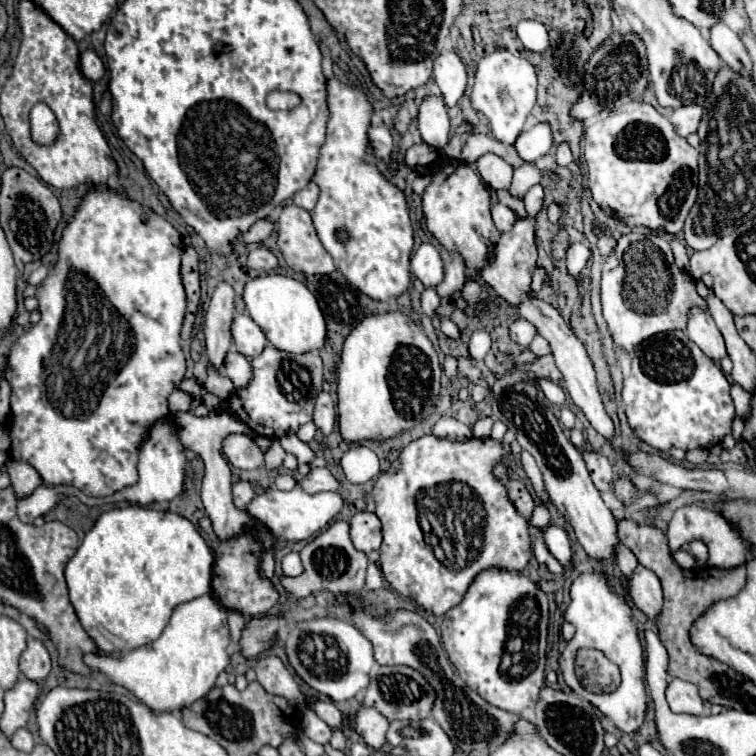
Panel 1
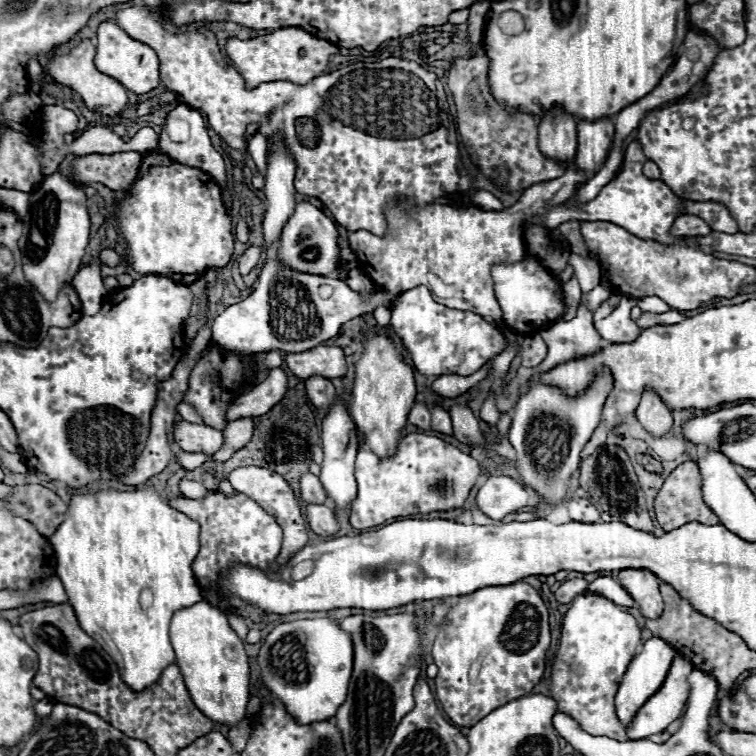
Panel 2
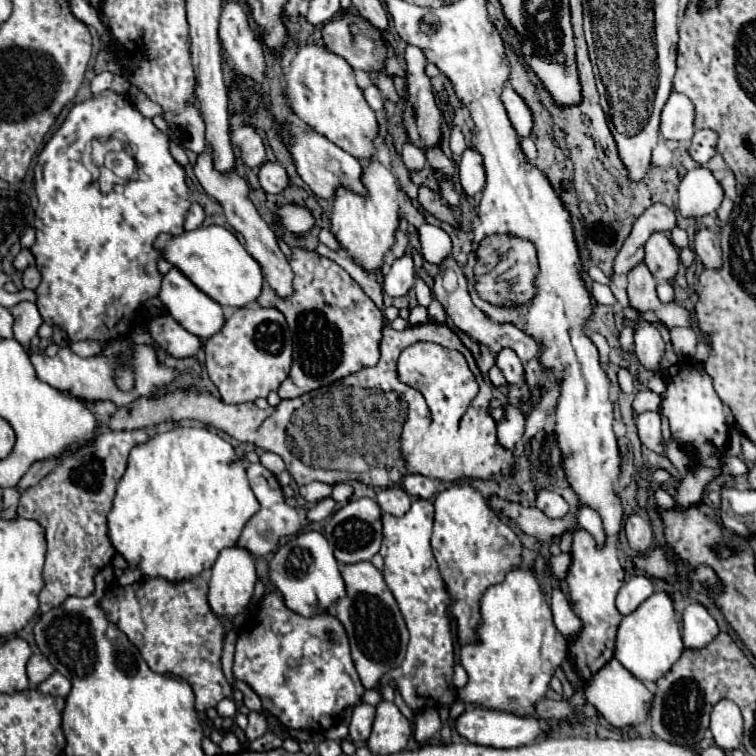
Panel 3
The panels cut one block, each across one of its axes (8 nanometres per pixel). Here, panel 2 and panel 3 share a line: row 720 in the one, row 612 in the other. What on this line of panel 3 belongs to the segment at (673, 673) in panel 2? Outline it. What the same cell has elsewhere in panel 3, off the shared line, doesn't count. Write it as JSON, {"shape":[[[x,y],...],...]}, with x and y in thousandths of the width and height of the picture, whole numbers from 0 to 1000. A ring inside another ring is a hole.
{"shape":[[[865,783],[857,794],[852,794],[839,810],[825,815],[825,820],[820,823],[812,870],[831,889],[836,889],[839,897],[849,899],[852,905],[865,905],[899,870],[902,860],[905,852],[902,852],[899,831],[892,817],[889,791],[881,783]]]}

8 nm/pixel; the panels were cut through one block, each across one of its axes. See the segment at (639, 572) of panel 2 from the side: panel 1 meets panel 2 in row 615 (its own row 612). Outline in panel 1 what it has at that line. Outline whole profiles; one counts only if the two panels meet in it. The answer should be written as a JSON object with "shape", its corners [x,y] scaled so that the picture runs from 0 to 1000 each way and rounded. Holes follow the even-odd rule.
{"shape":[[[845,745],[828,772],[828,783],[844,807],[849,807],[862,823],[870,820],[870,812],[876,810],[876,778],[865,757]]]}

